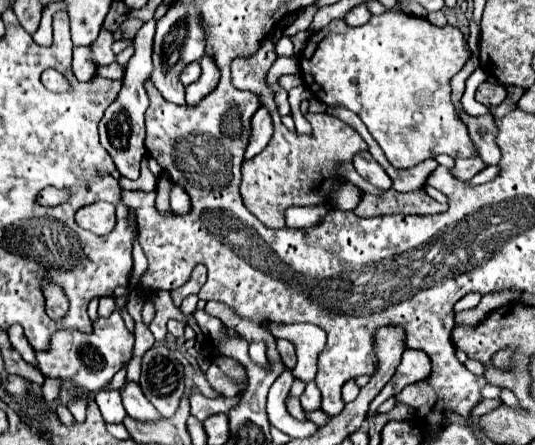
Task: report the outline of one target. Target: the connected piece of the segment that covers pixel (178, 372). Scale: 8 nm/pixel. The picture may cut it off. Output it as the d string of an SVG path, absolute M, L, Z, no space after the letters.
M156 342L144 354L140 388L158 412L162 412L162 416L172 418L176 414L180 398L186 390L184 366L172 356L166 344Z

